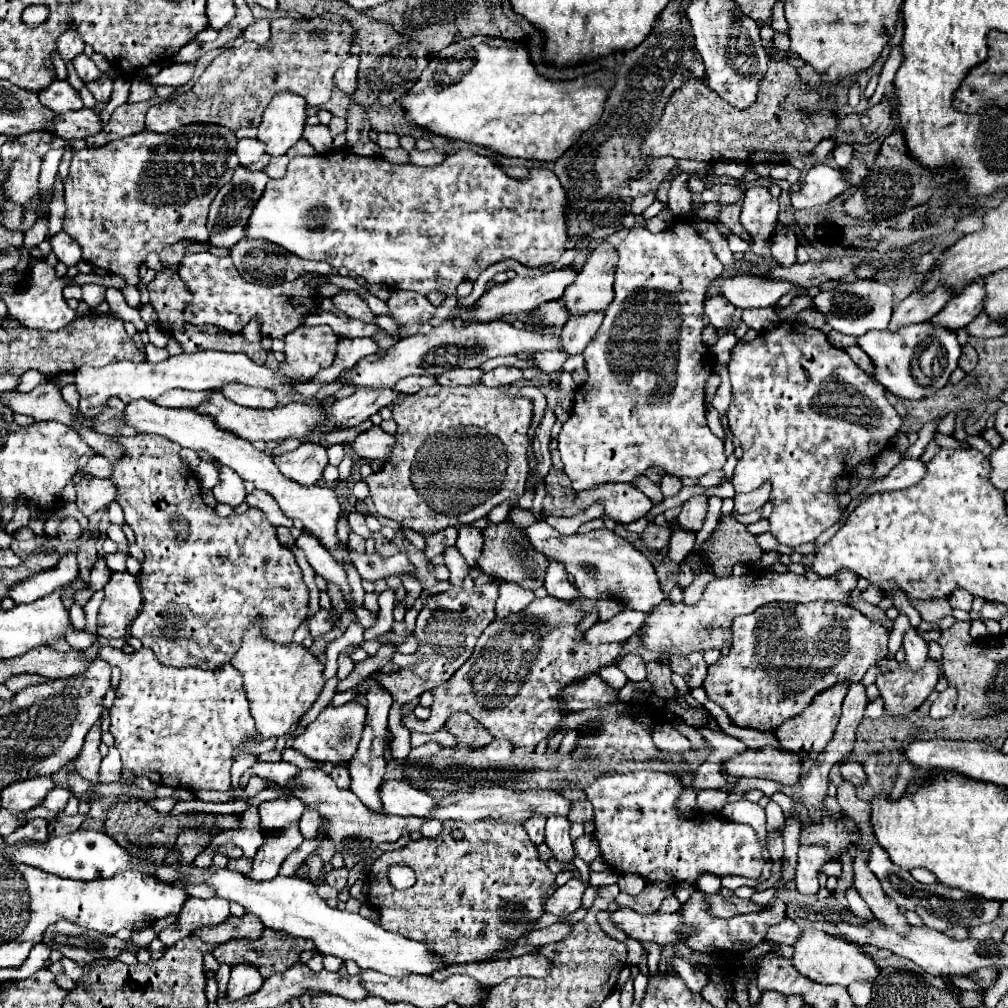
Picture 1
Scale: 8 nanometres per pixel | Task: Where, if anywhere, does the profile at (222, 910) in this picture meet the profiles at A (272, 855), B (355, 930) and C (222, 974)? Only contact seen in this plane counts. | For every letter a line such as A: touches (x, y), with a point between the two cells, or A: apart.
A: apart
B: touches (222, 897)
C: apart

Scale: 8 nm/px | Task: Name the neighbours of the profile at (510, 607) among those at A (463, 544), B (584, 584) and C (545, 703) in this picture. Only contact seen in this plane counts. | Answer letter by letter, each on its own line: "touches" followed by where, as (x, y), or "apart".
A: apart
B: apart
C: touches (515, 613)

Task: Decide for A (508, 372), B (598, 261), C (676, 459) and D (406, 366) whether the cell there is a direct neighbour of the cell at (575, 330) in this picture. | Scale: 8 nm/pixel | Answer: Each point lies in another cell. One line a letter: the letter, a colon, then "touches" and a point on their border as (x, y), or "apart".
A: apart
B: touches (586, 313)
C: touches (595, 333)
D: touches (559, 341)

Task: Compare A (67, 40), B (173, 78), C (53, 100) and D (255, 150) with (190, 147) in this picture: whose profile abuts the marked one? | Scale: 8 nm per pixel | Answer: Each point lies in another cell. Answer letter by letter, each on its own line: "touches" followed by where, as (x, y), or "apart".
A: apart
B: apart
C: apart
D: touches (235, 153)

